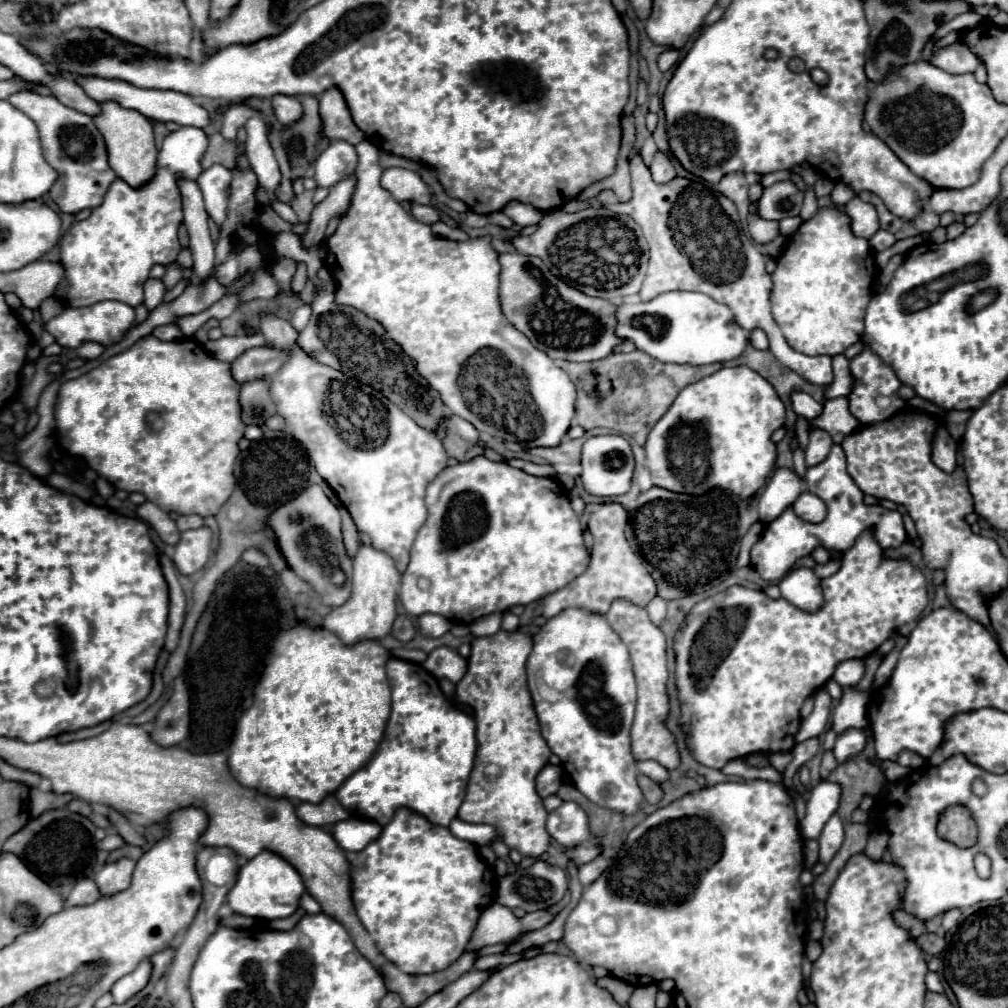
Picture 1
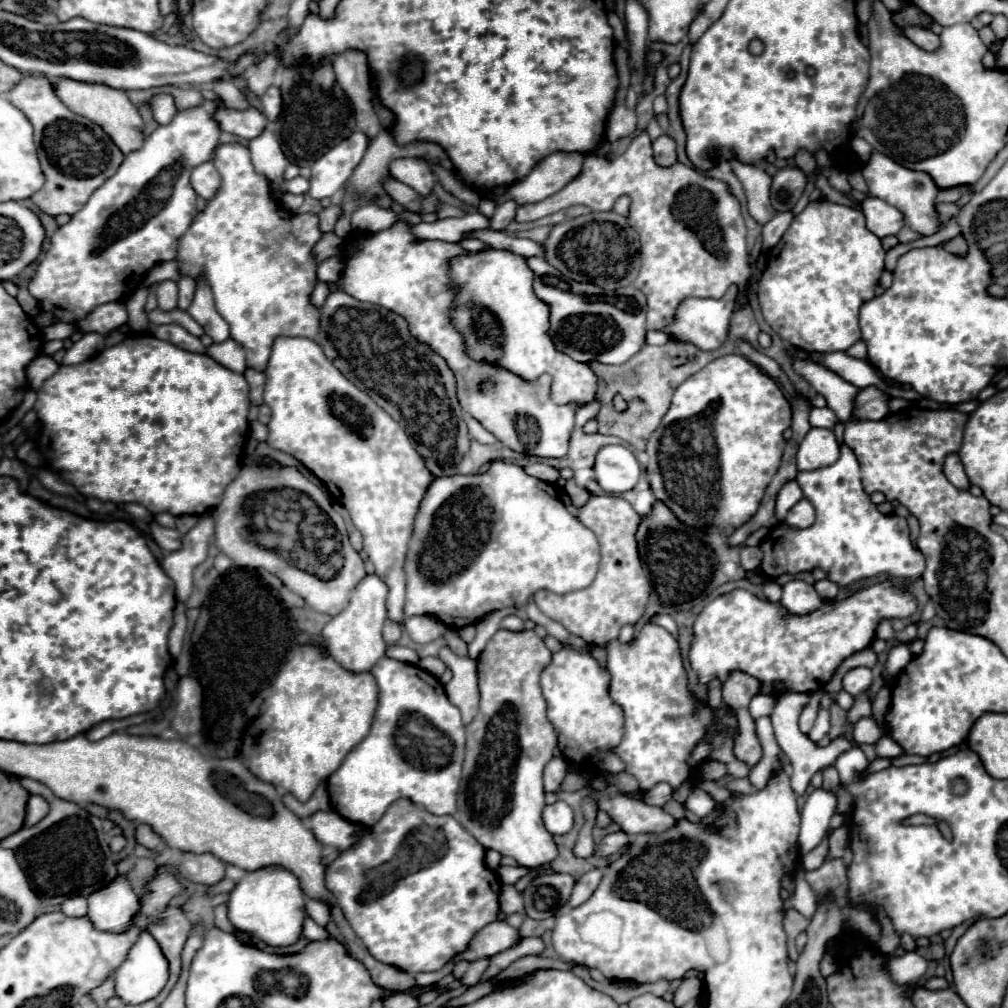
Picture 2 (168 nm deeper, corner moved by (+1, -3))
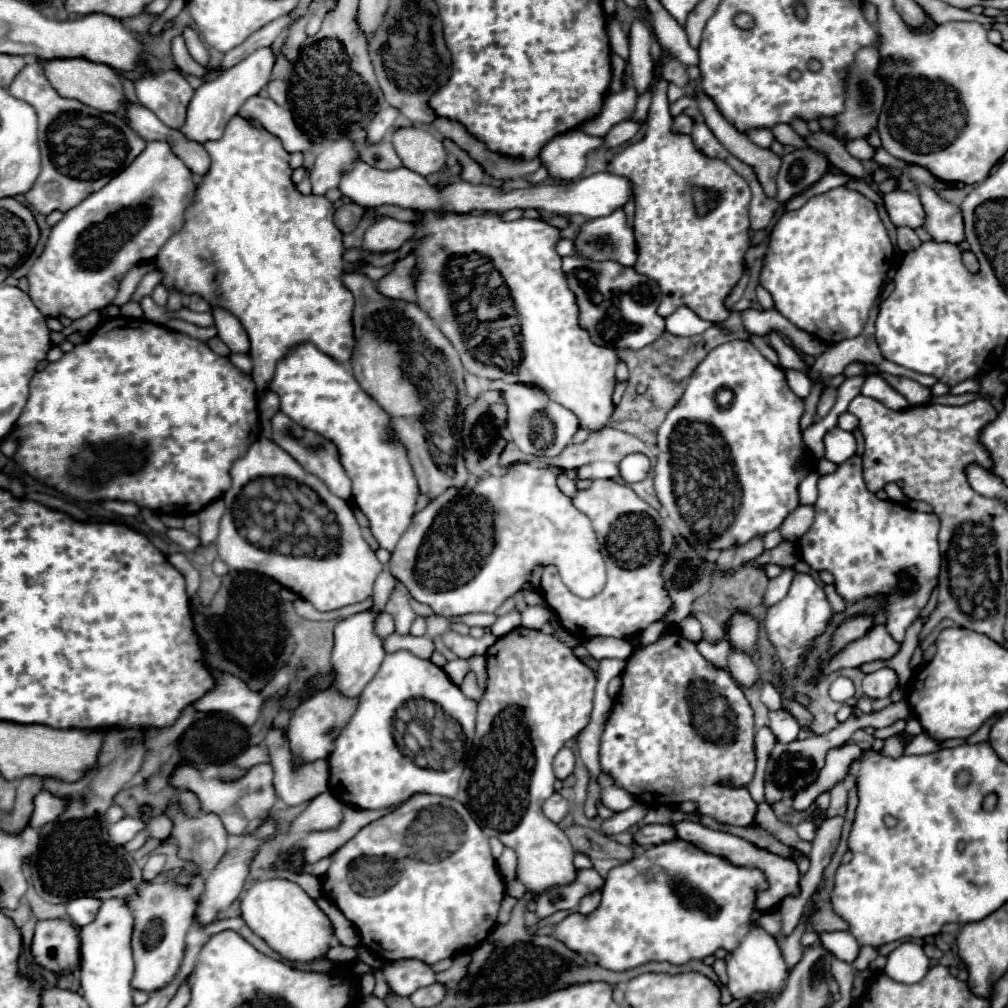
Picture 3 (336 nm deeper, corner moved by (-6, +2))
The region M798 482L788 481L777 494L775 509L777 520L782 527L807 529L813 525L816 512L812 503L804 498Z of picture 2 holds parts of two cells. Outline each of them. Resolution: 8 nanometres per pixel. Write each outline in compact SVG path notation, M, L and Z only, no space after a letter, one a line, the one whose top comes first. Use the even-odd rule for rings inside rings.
M795 480L788 481L788 483L782 486L779 494L777 494L775 503L778 523L781 523L788 511L804 498L802 494L803 491L801 491L800 485L798 485L798 482Z
M803 498L788 511L780 525L794 529L807 529L810 525L813 525L815 521L816 512L814 510L812 503L810 503L808 499Z

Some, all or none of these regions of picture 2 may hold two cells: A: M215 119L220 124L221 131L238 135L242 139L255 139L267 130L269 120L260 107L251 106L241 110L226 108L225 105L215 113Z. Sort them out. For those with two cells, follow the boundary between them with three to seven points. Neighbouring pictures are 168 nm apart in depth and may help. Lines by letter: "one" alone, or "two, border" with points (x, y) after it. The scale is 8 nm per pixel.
A: one

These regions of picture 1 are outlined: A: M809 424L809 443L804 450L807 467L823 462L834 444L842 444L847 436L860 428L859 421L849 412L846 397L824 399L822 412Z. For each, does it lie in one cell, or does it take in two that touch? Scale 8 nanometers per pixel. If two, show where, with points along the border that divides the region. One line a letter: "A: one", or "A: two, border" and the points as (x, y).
A: two, border (810, 431), (812, 429), (826, 431), (834, 443)

